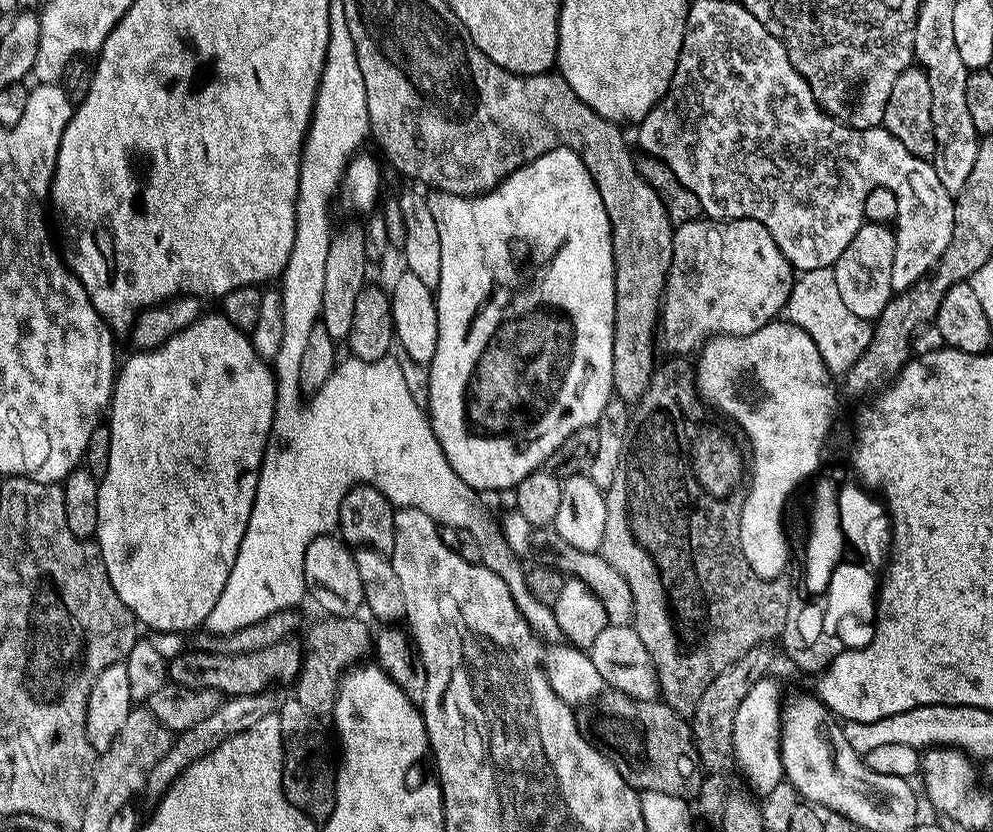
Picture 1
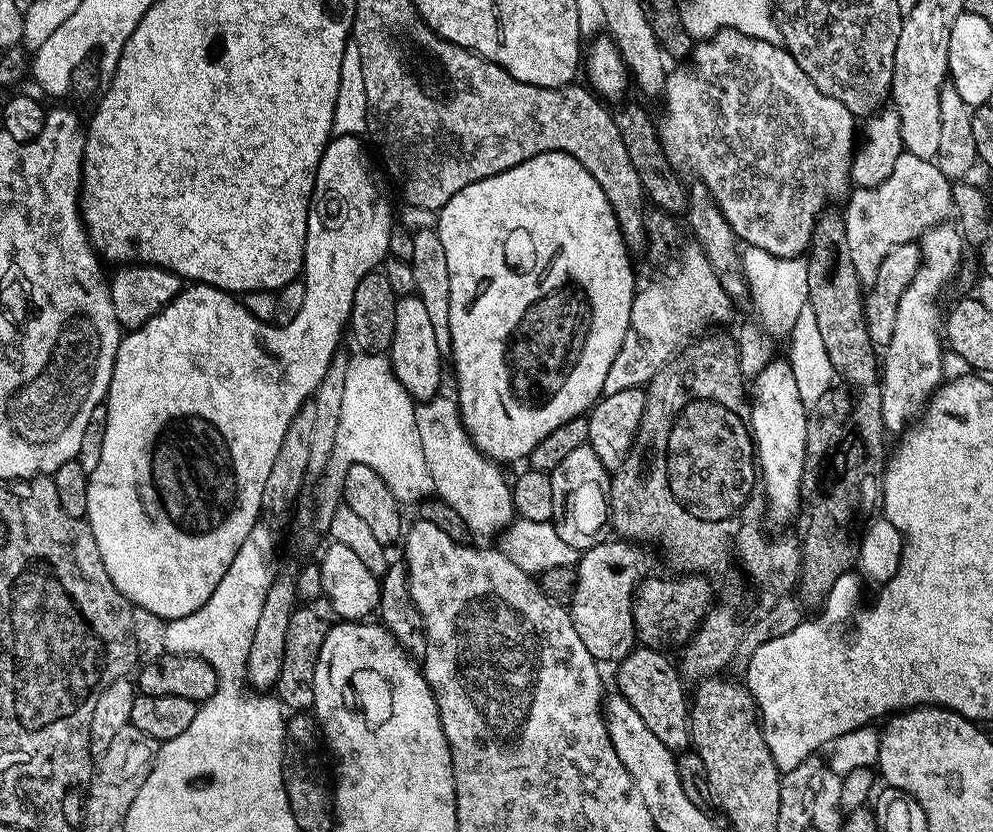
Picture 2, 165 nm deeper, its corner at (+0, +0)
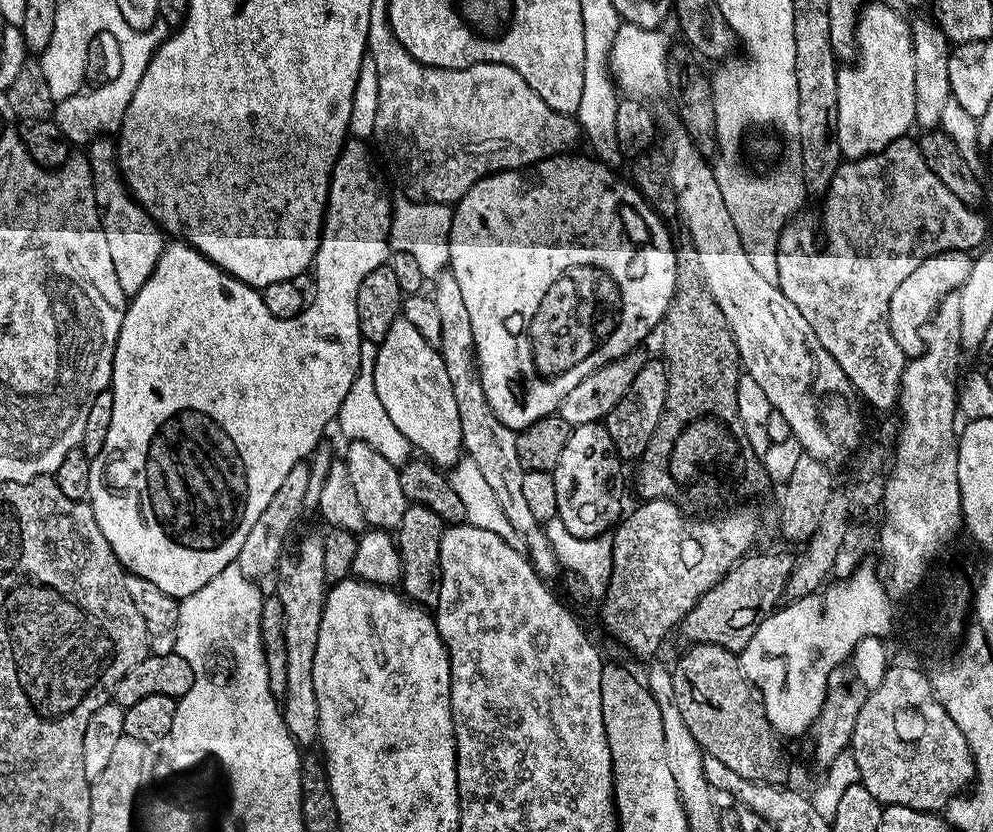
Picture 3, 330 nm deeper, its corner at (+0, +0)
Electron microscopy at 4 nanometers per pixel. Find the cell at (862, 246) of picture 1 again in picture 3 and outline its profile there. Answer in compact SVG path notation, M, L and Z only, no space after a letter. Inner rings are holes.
M939 252L937 256L926 258L922 266L918 266L918 270L913 270L904 279L902 286L894 290L894 298L890 298L890 334L894 334L894 342L898 342L906 358L920 356L924 352L923 330L928 325L928 319L936 313L937 306L947 298L949 292L955 292L964 285L972 269L972 261L973 257L968 252Z

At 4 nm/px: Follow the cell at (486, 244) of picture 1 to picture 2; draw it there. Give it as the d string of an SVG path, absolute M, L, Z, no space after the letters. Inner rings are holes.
M539 152L534 158L502 174L482 178L458 190L458 194L454 194L446 206L439 208L434 227L438 238L442 238L442 247L446 250L446 266L450 269L450 363L456 367L454 399L460 407L461 421L477 450L491 461L523 461L532 453L534 446L538 446L538 442L550 434L550 430L558 430L562 422L570 422L570 418L585 415L600 399L606 374L610 374L610 366L626 338L626 330L630 326L630 310L638 291L636 276L632 273L632 260L628 257L631 256L630 250L602 186L594 182L590 170L586 170L582 162L565 152Z

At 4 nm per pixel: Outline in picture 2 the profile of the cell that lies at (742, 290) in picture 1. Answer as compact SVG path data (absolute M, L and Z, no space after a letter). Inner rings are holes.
M689 242L682 248L676 265L665 276L650 281L637 291L630 310L630 326L610 366L610 374L606 374L603 395L644 388L656 377L661 366L675 358L707 329L704 328L707 324L724 326L731 318L734 300L724 289L716 267L708 261L699 244Z

